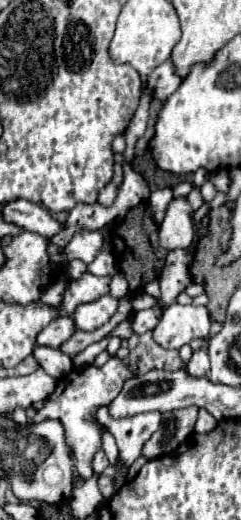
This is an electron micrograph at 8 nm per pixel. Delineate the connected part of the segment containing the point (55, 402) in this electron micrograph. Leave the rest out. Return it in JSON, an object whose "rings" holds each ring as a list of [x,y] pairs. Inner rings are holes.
{"rings":[[[109,358],[109,362],[103,364],[101,368],[97,366],[75,368],[73,372],[69,372],[57,382],[55,392],[45,400],[45,406],[33,418],[35,424],[43,420],[59,420],[63,424],[65,442],[75,454],[75,460],[77,460],[75,468],[83,480],[89,480],[93,476],[91,456],[95,456],[95,452],[101,448],[101,434],[99,434],[99,426],[93,422],[93,414],[97,406],[111,402],[119,394],[123,380],[131,378],[135,372],[137,370],[133,366],[125,366],[119,358]]]}

